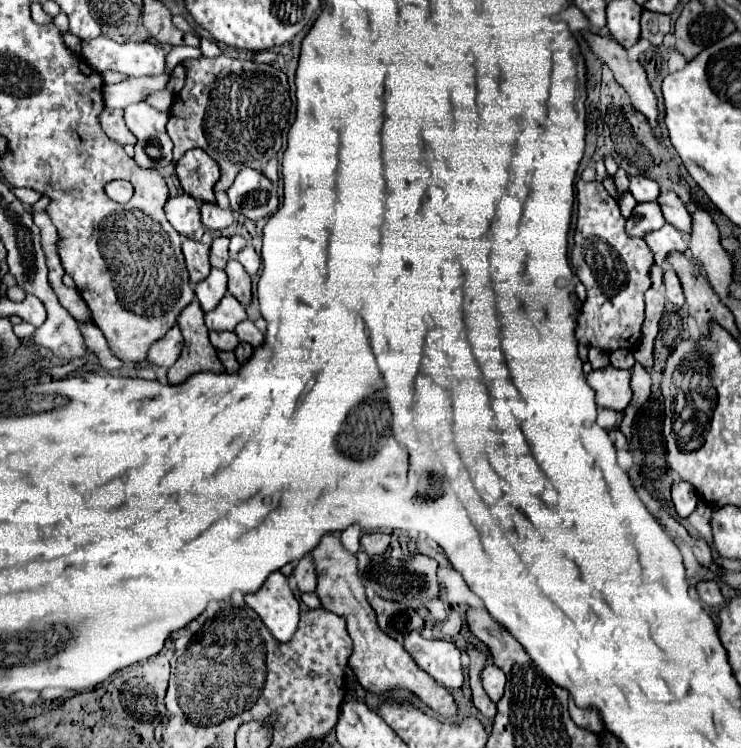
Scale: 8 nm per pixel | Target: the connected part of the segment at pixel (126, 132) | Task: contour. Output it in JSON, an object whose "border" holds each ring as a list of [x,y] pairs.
{"border":[[[104,109],[102,111],[102,115],[100,115],[100,125],[102,125],[102,129],[104,129],[104,133],[112,139],[112,141],[116,141],[116,143],[120,143],[120,145],[134,145],[136,143],[136,137],[132,135],[132,131],[126,127],[126,123],[124,123],[124,111],[122,109],[116,109],[116,111],[112,111],[112,109]]]}

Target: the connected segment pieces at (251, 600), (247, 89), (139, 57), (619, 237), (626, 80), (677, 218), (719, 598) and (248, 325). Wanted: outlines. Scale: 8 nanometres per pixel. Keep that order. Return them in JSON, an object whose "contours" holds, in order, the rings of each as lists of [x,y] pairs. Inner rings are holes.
{"contours":[[[[280,571],[272,573],[258,593],[246,595],[246,603],[260,615],[278,643],[288,643],[292,639],[300,619],[300,605],[288,585],[288,577]]],[[[218,55],[216,59],[200,57],[184,61],[188,71],[184,87],[174,95],[170,107],[170,121],[166,131],[174,141],[174,159],[192,147],[204,149],[220,165],[220,181],[216,191],[226,191],[242,167],[252,167],[264,171],[264,165],[280,151],[282,147],[282,129],[288,123],[290,115],[290,95],[286,75],[272,65],[256,65],[252,61],[238,61],[228,55]]],[[[94,37],[82,41],[82,57],[94,70],[124,71],[130,77],[160,75],[164,71],[164,49],[160,43],[128,41],[116,43],[106,37]]],[[[582,179],[576,185],[578,193],[578,221],[574,231],[574,249],[572,249],[572,269],[578,275],[578,279],[586,285],[586,299],[582,313],[578,317],[578,329],[576,337],[586,347],[598,347],[606,353],[612,353],[616,349],[636,349],[640,341],[642,321],[644,321],[644,293],[650,289],[650,267],[654,265],[652,251],[644,243],[644,239],[628,237],[624,225],[626,219],[620,213],[620,207],[614,197],[608,195],[604,185],[600,181],[584,183]]],[[[584,31],[582,35],[590,43],[592,51],[610,67],[614,79],[628,93],[634,109],[648,119],[654,135],[658,135],[658,103],[646,79],[644,67],[638,61],[630,61],[626,49],[620,43],[616,43],[612,37],[600,37],[590,31]]],[[[660,191],[660,197],[658,197],[658,203],[662,207],[662,213],[664,213],[664,219],[674,225],[676,229],[680,229],[682,233],[690,233],[690,227],[692,227],[692,217],[686,209],[686,205],[680,201],[680,197],[672,191]]],[[[702,581],[702,583],[698,583],[696,591],[698,591],[700,599],[706,605],[720,605],[720,603],[724,603],[724,595],[722,595],[722,591],[720,591],[716,581]]],[[[242,321],[240,325],[236,325],[236,329],[234,329],[234,333],[238,335],[238,339],[240,341],[246,341],[246,343],[250,343],[252,347],[258,347],[258,345],[262,345],[264,343],[264,335],[256,329],[256,325],[252,323],[252,321]]]]}

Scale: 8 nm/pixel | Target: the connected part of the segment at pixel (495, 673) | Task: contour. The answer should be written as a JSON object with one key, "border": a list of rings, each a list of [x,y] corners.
{"border":[[[486,665],[486,669],[482,671],[482,685],[484,685],[484,691],[488,693],[488,697],[496,703],[502,693],[504,693],[504,685],[506,685],[506,677],[504,673],[496,667],[496,665]]]}

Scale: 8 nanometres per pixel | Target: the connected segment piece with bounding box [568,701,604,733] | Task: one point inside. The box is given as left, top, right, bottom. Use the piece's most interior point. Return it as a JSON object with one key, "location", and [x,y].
{"location":[588,718]}

